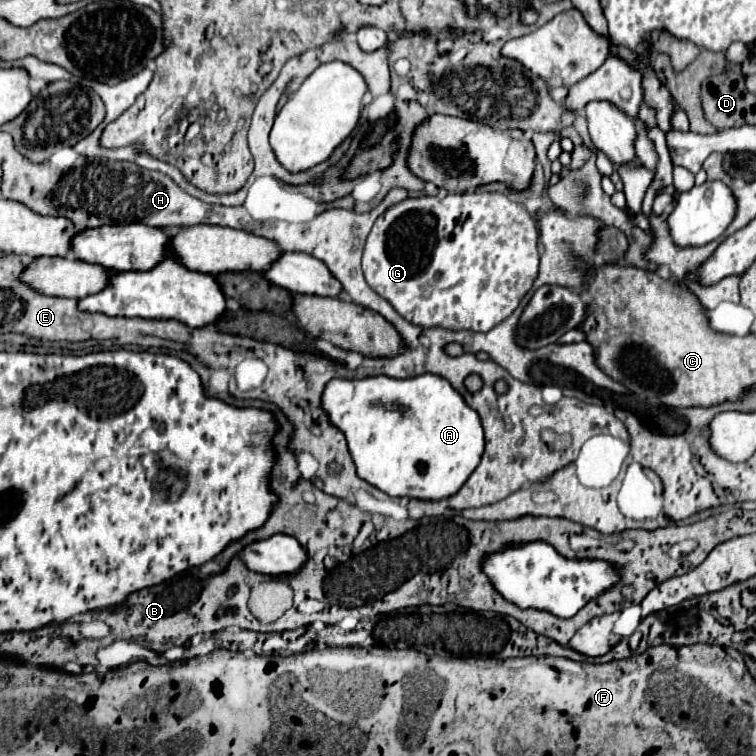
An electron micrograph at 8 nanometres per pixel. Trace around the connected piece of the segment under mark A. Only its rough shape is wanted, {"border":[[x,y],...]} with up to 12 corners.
{"border":[[440,375],[332,379],[356,475],[440,501],[480,463],[478,413]]}

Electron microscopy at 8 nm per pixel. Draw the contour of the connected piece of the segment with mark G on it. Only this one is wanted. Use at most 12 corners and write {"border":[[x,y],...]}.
{"border":[[504,193],[404,199],[368,285],[418,327],[490,331],[538,275]]}

